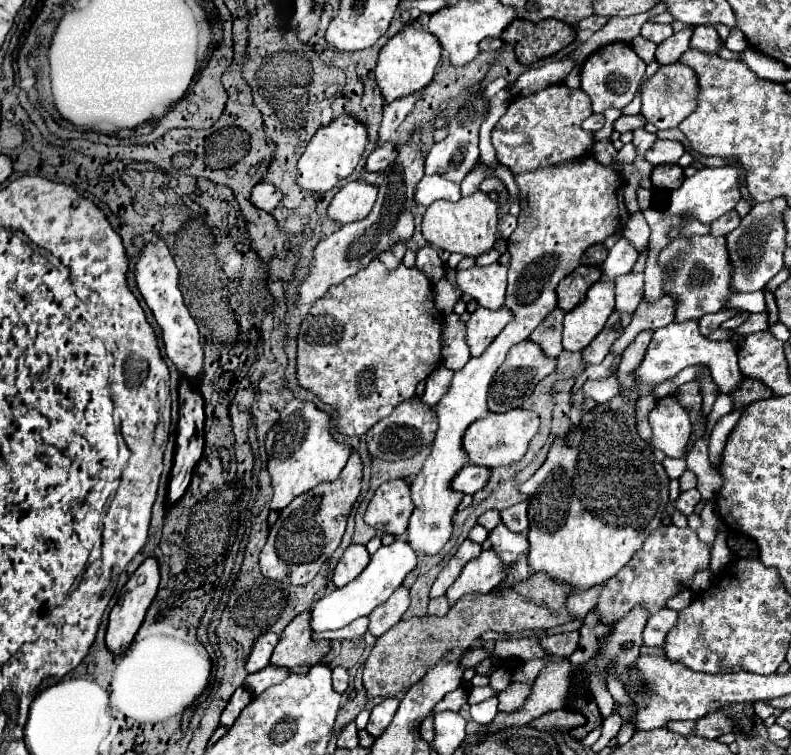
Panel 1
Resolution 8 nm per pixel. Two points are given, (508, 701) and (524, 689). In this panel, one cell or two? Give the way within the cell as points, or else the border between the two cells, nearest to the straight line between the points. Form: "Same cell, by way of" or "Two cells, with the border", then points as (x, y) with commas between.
Same cell, by way of (516, 695)

